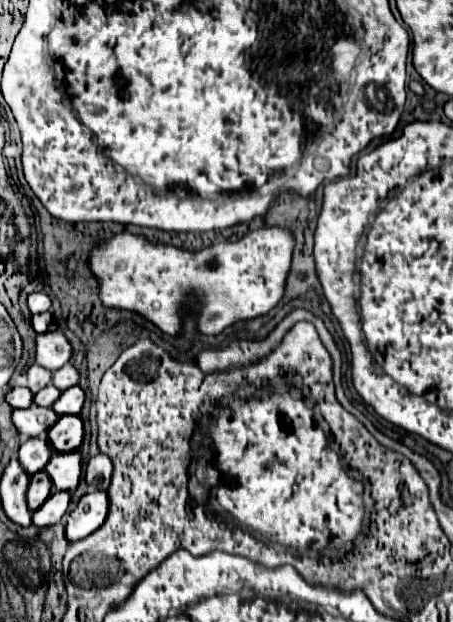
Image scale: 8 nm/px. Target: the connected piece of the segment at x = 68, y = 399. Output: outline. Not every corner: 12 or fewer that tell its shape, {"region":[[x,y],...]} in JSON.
{"region":[[74,385],[54,401],[58,417],[78,415],[84,391]]}

